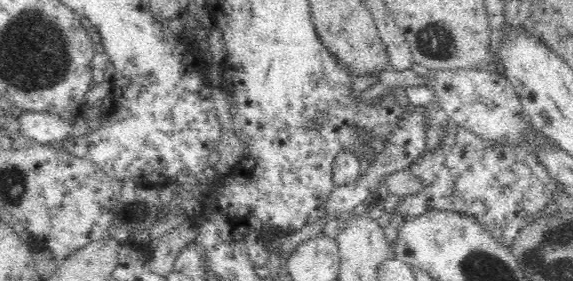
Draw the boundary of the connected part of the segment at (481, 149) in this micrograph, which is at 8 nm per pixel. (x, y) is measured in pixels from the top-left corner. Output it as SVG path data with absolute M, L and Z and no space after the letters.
M449 122L448 126L445 128L445 136L441 138L439 146L435 150L429 152L425 150L422 156L419 157L416 162L413 162L413 164L411 164L408 168L409 170L411 170L411 173L421 178L421 181L423 181L423 185L425 185L425 188L423 188L423 190L419 192L419 194L413 194L407 198L401 198L401 200L395 207L394 212L401 213L401 215L404 217L409 217L421 216L420 214L423 214L426 210L433 209L435 209L436 211L453 211L459 213L463 217L475 220L477 223L485 227L485 230L491 233L492 236L499 243L501 243L503 246L510 247L513 244L515 237L518 235L519 230L521 230L525 226L529 226L529 224L532 224L533 222L536 222L541 217L546 216L546 214L543 213L543 208L545 208L545 206L547 206L547 204L552 201L552 195L556 191L556 182L553 180L553 178L551 178L551 175L547 172L547 169L539 162L538 156L536 156L536 152L534 151L534 146L537 143L539 143L539 145L549 145L549 147L557 147L555 142L552 142L552 140L550 140L550 138L545 136L542 132L534 130L534 128L529 128L529 130L527 130L527 134L525 134L525 138L523 138L523 140L521 140L521 142L519 142L519 144L515 146L514 144L502 144L500 140L499 142L493 142L492 140L483 140L476 134L465 130L462 126Z

